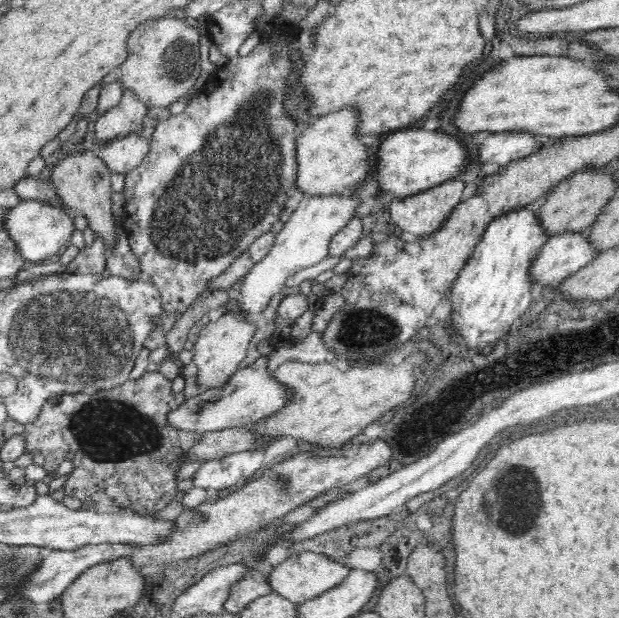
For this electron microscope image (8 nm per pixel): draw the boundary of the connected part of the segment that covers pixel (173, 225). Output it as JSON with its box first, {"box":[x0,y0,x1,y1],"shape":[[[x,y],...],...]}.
{"box":[123,32,302,315],"shape":[[[265,32],[264,40],[260,45],[251,51],[246,57],[236,54],[231,55],[231,60],[213,73],[205,86],[197,90],[186,108],[177,115],[169,115],[166,121],[158,121],[154,133],[150,139],[150,151],[143,157],[142,163],[138,164],[131,172],[124,175],[123,196],[125,197],[124,217],[128,217],[128,225],[123,228],[128,236],[130,248],[140,260],[140,270],[143,277],[147,278],[160,292],[161,307],[166,313],[175,315],[183,314],[200,295],[206,291],[206,285],[214,277],[218,277],[237,257],[240,257],[248,246],[262,234],[270,232],[270,228],[279,220],[285,202],[292,194],[291,185],[293,177],[297,174],[297,161],[295,161],[295,139],[302,126],[296,123],[284,109],[284,97],[286,97],[288,75],[294,71],[294,65],[290,61],[289,43],[275,45],[268,42],[268,39],[275,32],[269,35]]]}

